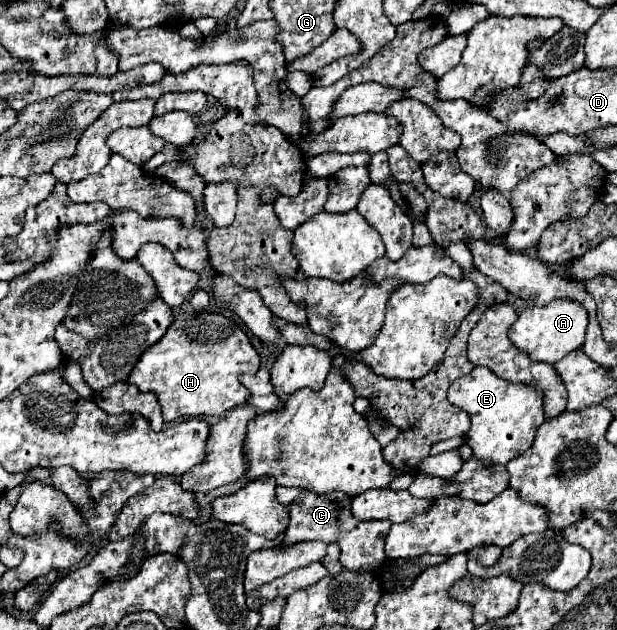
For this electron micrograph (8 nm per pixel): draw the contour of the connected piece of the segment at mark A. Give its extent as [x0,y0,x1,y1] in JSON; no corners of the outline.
[509,299,587,365]

